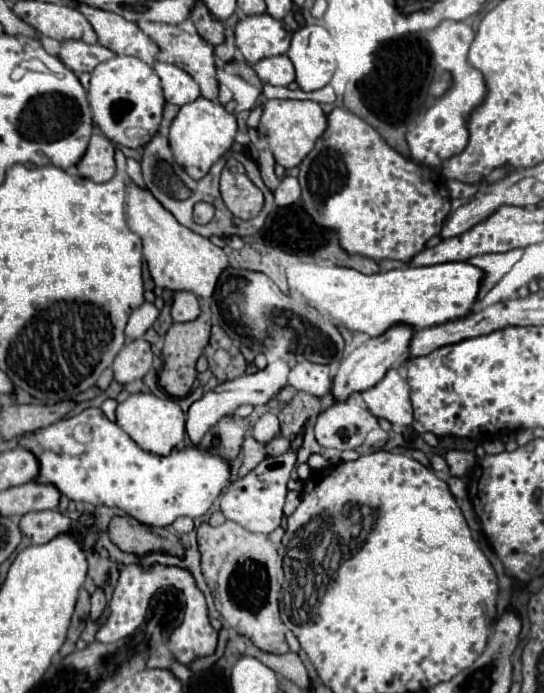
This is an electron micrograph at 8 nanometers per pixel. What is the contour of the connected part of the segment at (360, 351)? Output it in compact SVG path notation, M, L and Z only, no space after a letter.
M393 326L391 330L387 330L385 334L377 336L377 338L369 338L365 344L361 344L357 350L353 350L343 364L339 366L335 378L333 378L333 386L331 386L331 396L335 402L345 402L351 394L355 392L365 392L371 386L375 386L385 374L387 370L393 368L393 364L401 364L401 360L407 356L409 352L409 340L413 336L411 326Z

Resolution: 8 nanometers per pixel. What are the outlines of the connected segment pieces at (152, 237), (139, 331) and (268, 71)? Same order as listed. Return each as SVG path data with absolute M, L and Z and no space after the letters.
M133 184L127 188L127 212L129 228L143 240L143 256L149 264L153 282L169 292L187 290L199 298L211 298L221 272L229 266L229 256L223 248L211 244L207 238L181 226L155 198L149 190L141 190Z
M151 302L141 304L141 306L129 316L129 322L127 322L127 328L125 328L127 338L131 338L131 340L141 338L141 336L153 326L153 322L157 320L157 316L159 316L159 310L157 310Z
M285 54L265 58L265 60L257 62L253 66L253 70L257 72L257 76L261 78L263 84L267 82L267 84L273 84L273 86L289 86L295 80L293 64L291 64L289 56L285 56Z

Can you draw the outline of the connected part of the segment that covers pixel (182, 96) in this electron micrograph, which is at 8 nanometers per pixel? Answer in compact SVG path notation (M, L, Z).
M155 62L153 70L161 78L165 100L177 106L185 106L187 102L195 102L201 96L197 82L181 68L165 62Z

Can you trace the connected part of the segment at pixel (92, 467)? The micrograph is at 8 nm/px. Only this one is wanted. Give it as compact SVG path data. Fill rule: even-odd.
M87 408L73 418L59 420L29 436L23 436L19 444L29 448L39 458L41 474L37 480L55 484L69 500L89 502L93 506L117 506L143 524L169 526L179 516L203 516L211 508L219 492L229 484L231 466L219 456L205 452L212 448L214 436L218 436L221 446L221 436L212 429L203 437L199 448L175 448L169 456L155 456L151 452L141 450L117 424L109 422L99 408Z

